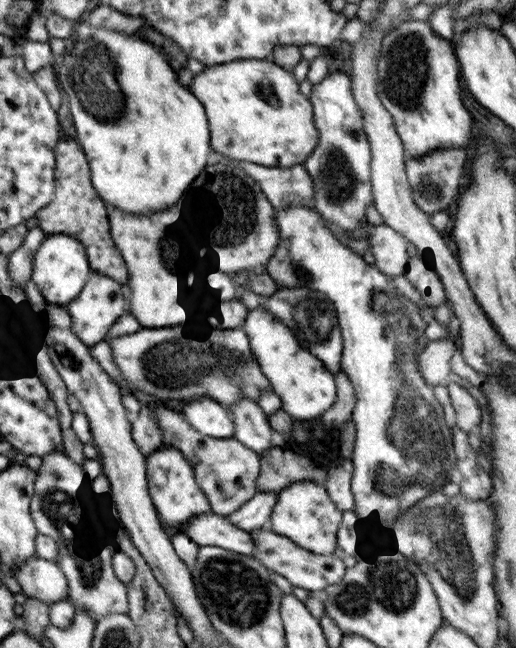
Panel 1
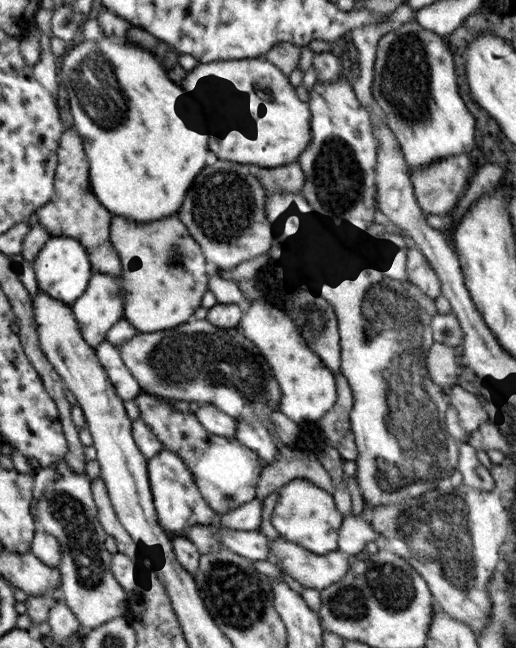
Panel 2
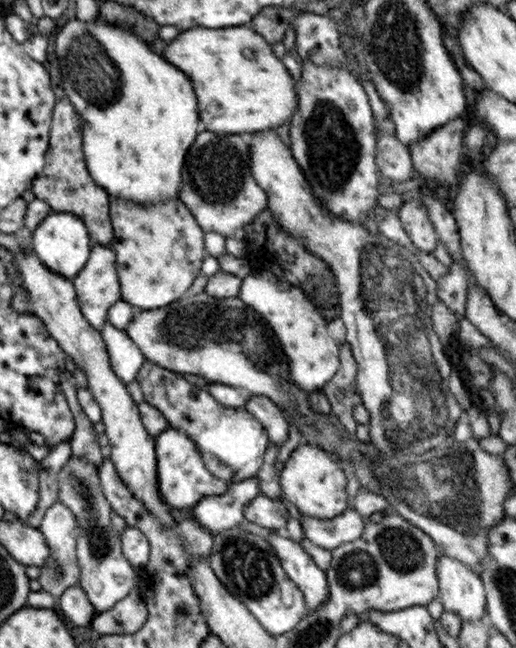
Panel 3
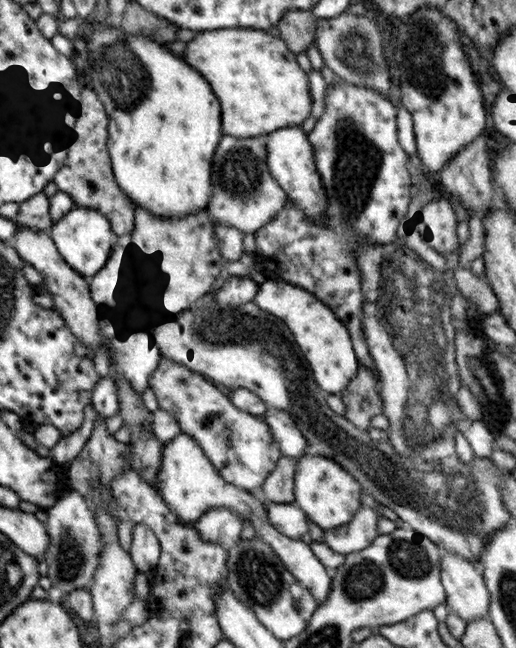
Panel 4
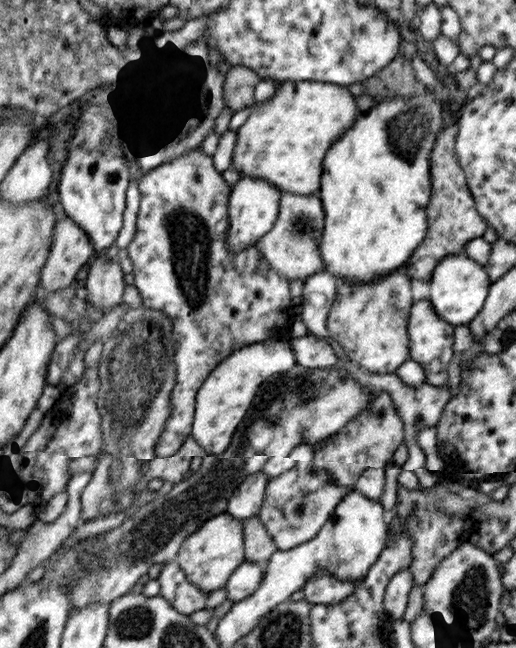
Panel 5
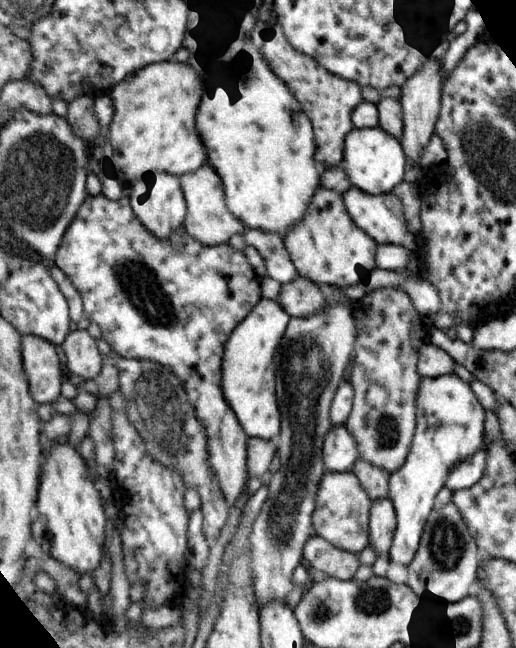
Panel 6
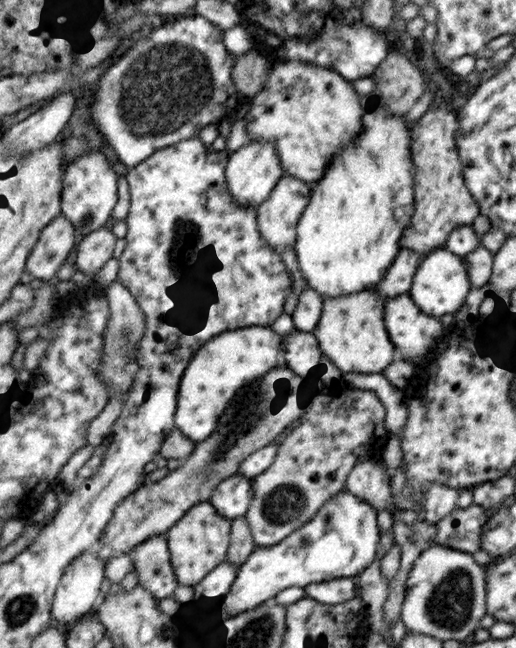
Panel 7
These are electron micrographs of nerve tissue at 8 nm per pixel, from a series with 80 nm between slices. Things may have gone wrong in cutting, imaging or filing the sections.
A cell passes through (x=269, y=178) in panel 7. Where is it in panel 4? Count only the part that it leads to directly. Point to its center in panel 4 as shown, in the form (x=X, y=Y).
(x=291, y=159)

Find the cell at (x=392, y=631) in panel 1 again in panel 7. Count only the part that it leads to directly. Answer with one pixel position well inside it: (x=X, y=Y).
(x=161, y=645)

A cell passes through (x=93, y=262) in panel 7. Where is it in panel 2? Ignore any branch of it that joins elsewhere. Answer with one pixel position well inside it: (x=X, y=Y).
(x=420, y=273)

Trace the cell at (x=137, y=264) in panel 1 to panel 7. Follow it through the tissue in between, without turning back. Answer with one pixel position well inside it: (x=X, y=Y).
(x=350, y=332)

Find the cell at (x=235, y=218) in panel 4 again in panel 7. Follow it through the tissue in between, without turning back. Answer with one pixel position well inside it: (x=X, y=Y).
(x=276, y=218)

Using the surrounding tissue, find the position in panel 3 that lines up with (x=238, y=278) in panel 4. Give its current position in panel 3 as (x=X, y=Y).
(x=218, y=275)

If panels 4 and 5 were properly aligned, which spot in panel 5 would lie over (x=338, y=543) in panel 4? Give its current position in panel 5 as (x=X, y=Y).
(x=201, y=602)

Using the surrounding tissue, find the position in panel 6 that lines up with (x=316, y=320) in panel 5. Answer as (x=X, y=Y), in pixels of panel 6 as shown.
(x=277, y=267)

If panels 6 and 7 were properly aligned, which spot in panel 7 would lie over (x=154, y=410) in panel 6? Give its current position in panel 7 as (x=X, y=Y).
(x=114, y=345)

